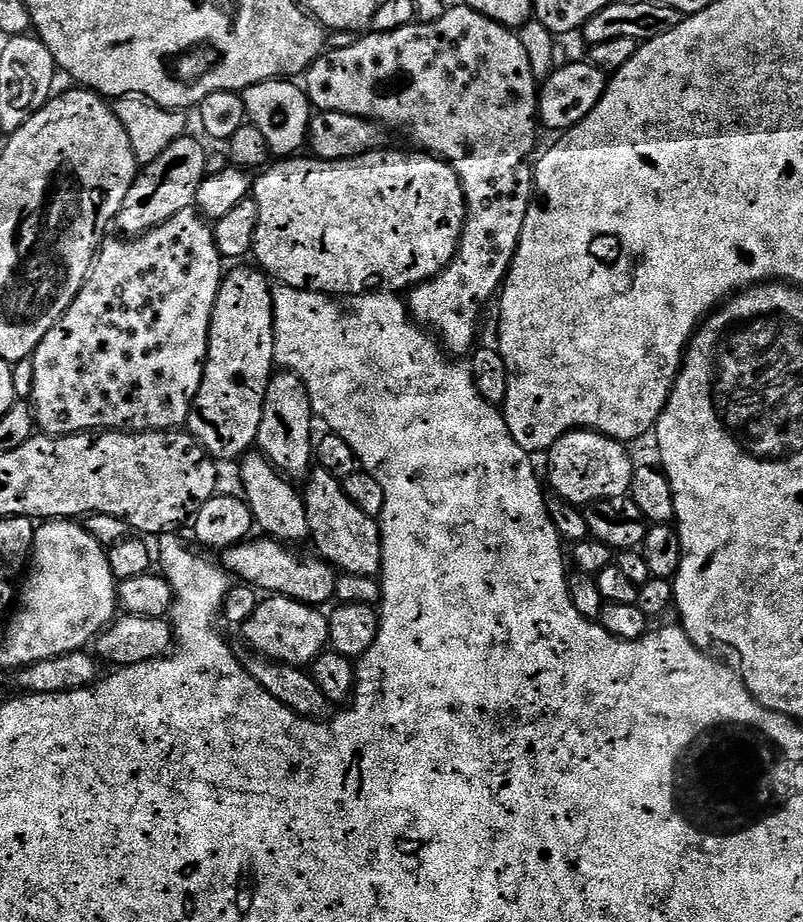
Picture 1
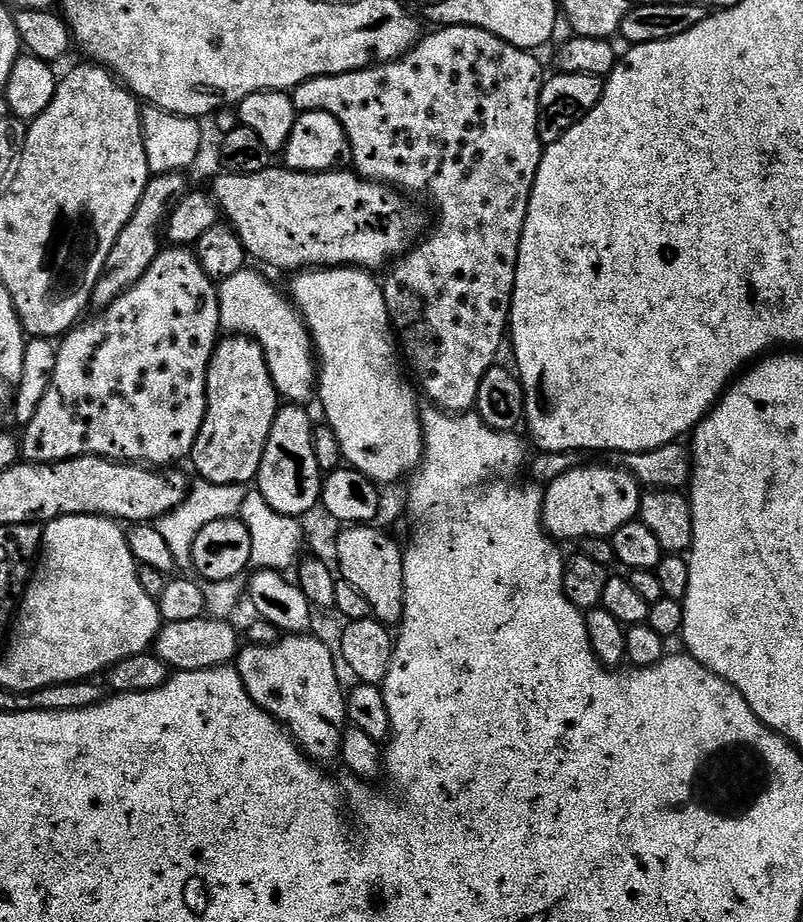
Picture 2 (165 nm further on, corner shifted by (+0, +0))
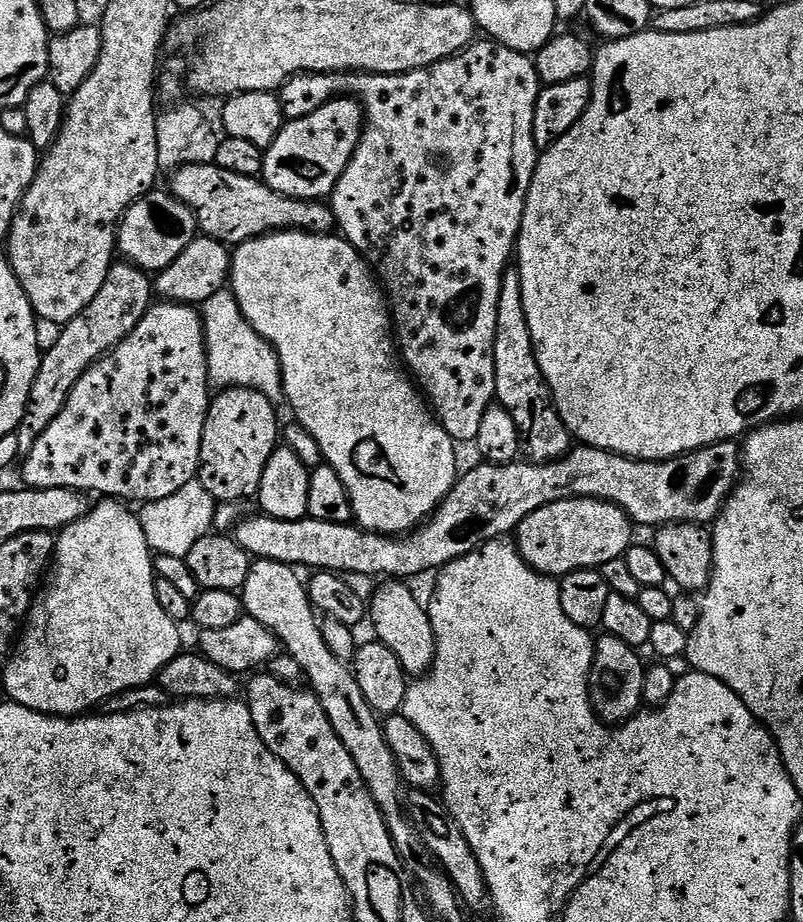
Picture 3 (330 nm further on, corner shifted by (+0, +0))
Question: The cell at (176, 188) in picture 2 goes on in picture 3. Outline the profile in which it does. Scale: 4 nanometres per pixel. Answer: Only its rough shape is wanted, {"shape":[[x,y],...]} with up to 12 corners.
{"shape":[[113,263],[90,306],[47,345],[14,435],[21,453],[78,378],[154,303],[154,280]]}

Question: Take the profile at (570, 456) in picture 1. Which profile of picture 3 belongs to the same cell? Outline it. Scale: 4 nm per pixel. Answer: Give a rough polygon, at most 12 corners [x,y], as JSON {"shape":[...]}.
{"shape":[[605,500],[534,510],[514,533],[535,572],[599,569],[632,547],[634,525]]}

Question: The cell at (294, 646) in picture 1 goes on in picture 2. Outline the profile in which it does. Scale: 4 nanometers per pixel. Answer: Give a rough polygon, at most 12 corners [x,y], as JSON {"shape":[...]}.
{"shape":[[311,634],[241,647],[246,694],[305,756],[336,760],[348,718]]}

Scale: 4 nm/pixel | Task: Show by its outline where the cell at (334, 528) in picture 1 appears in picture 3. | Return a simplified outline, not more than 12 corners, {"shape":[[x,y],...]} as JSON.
{"shape":[[404,582],[370,601],[375,639],[419,678],[436,657],[428,609]]}

